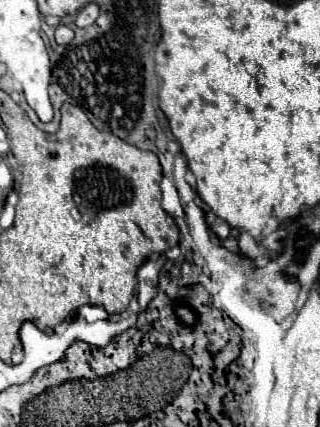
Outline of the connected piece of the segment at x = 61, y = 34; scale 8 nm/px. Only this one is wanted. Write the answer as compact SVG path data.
M60 24L55 29L55 40L59 45L70 45L74 39L74 32L70 28Z

